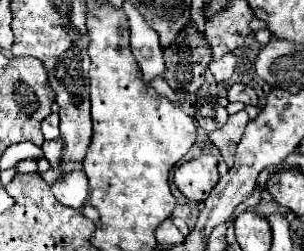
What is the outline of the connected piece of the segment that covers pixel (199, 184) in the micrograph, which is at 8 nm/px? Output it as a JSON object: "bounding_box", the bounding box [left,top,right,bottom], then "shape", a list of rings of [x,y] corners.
{"bounding_box":[174,155,218,201],"shape":[[[202,155],[196,161],[188,161],[174,169],[174,183],[180,193],[190,201],[204,201],[212,187],[218,183],[218,167],[216,159],[210,155]]]}

